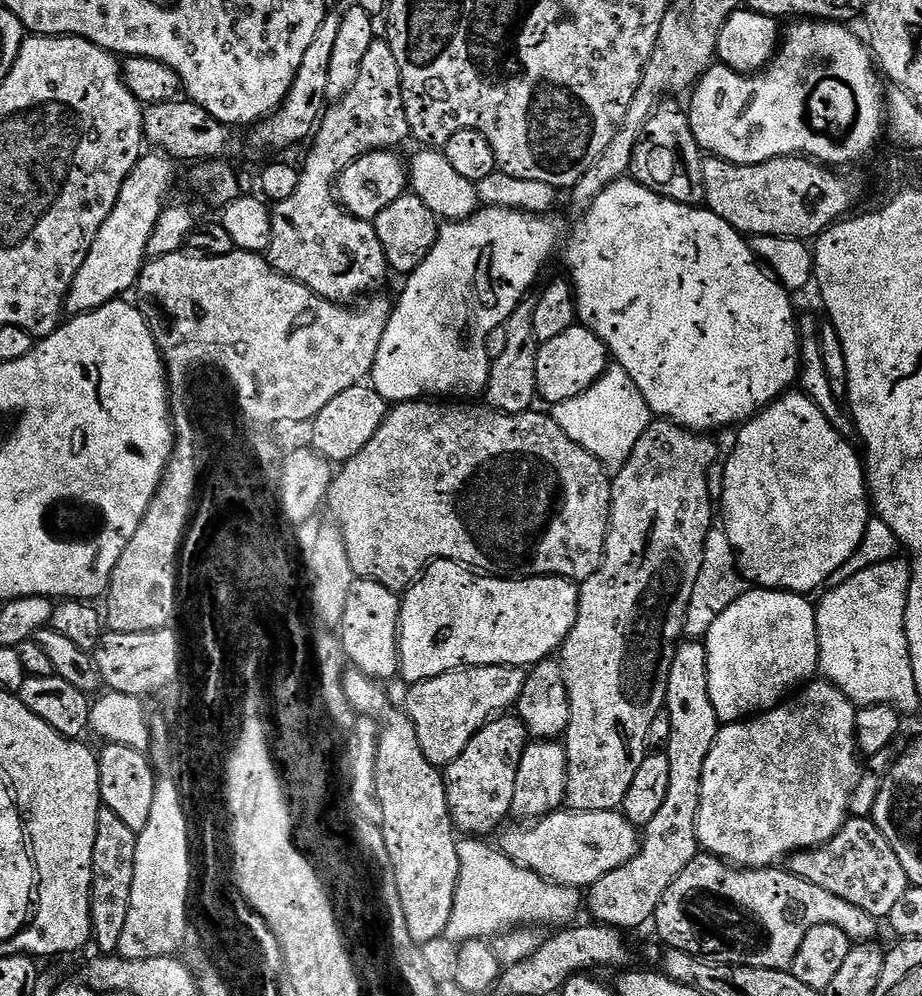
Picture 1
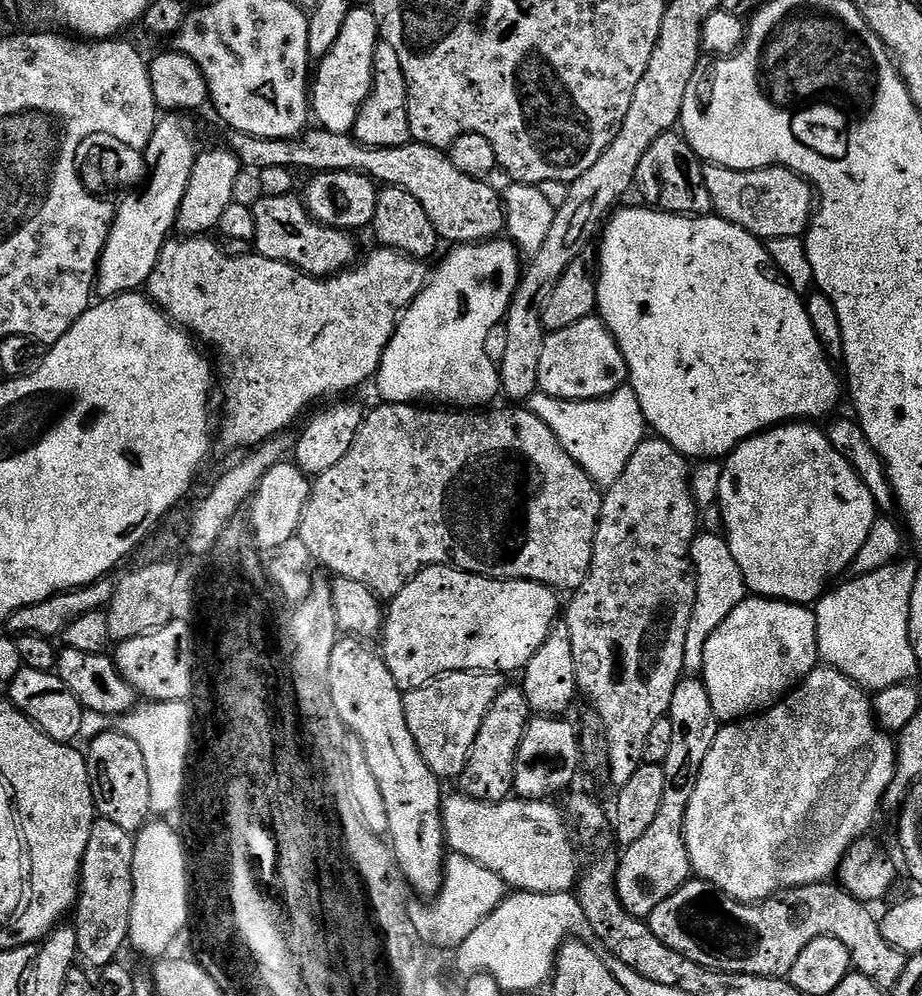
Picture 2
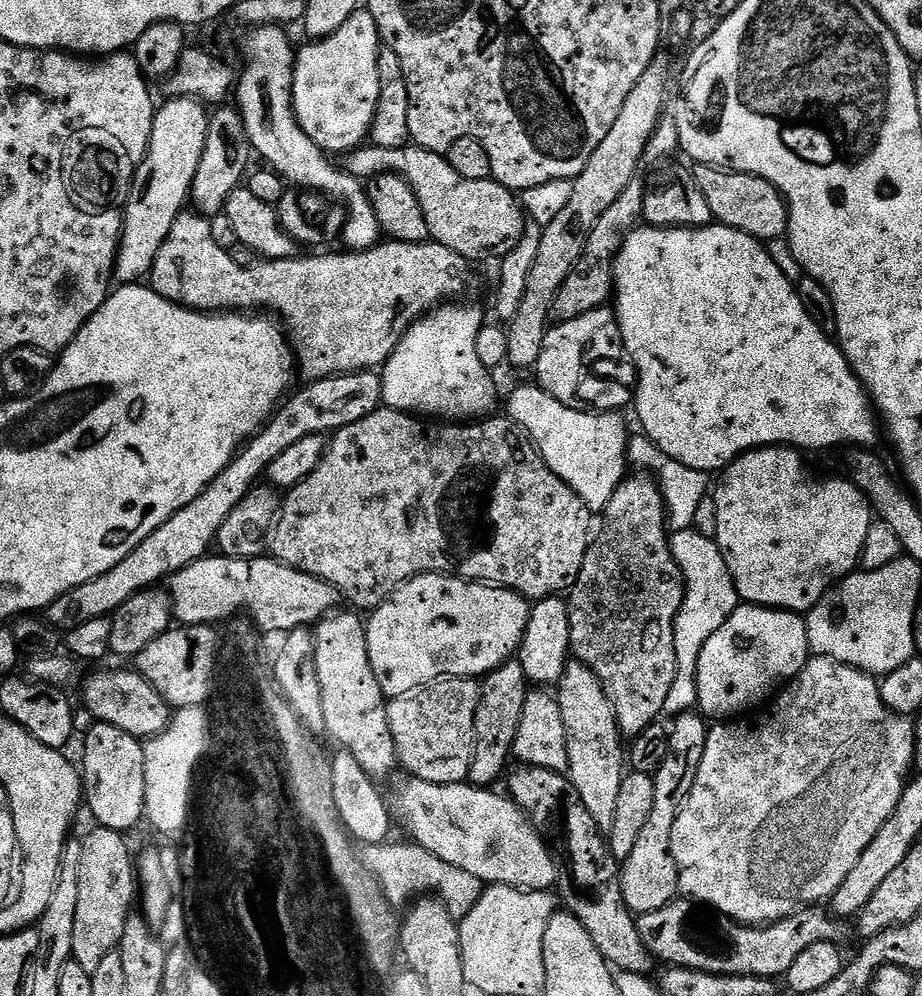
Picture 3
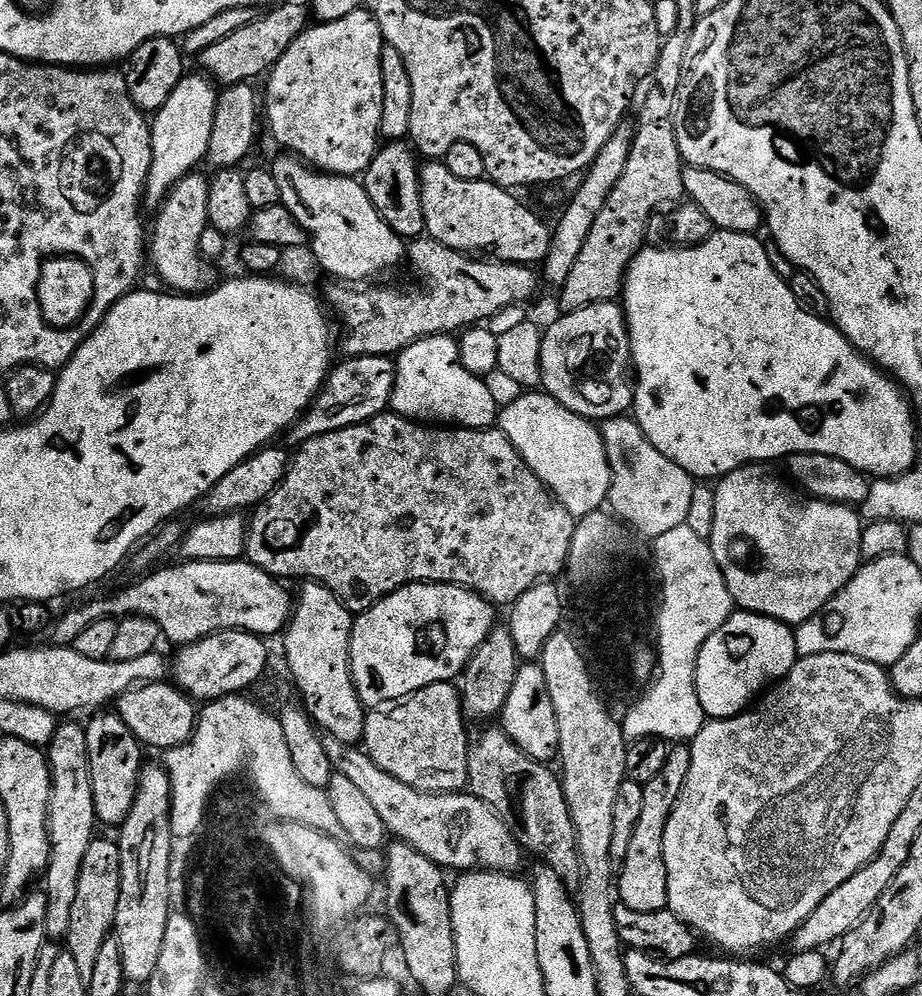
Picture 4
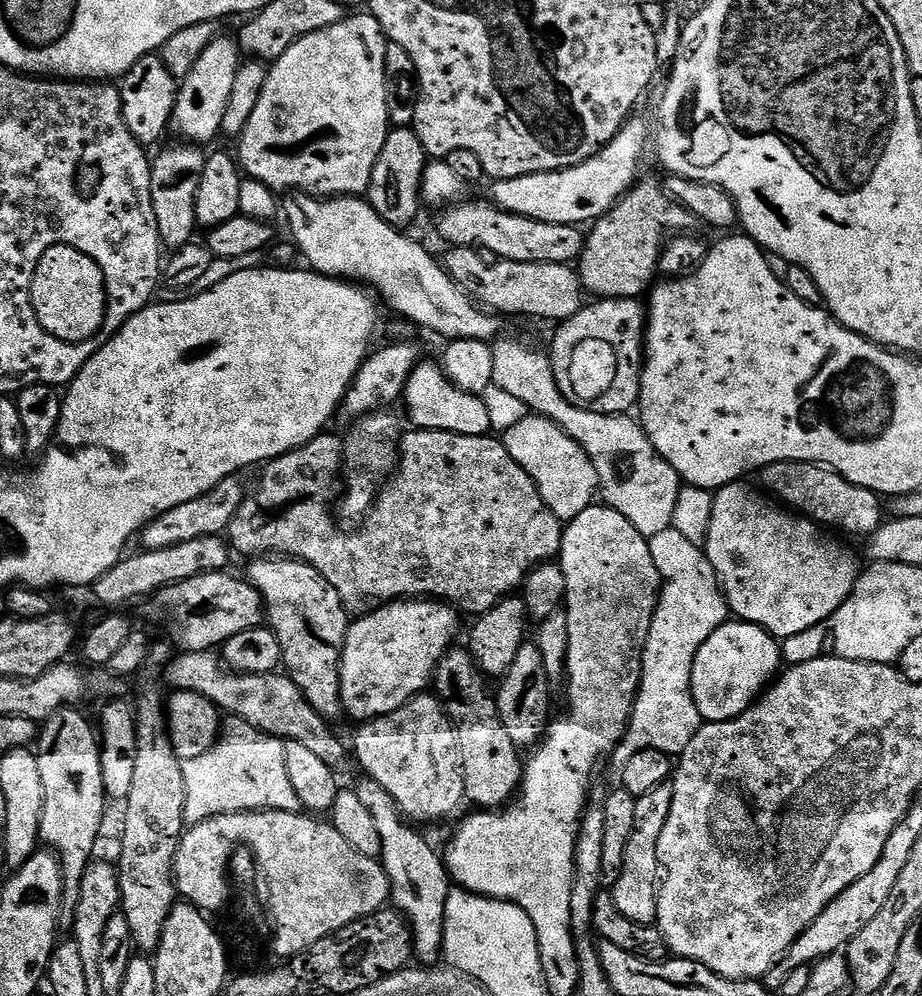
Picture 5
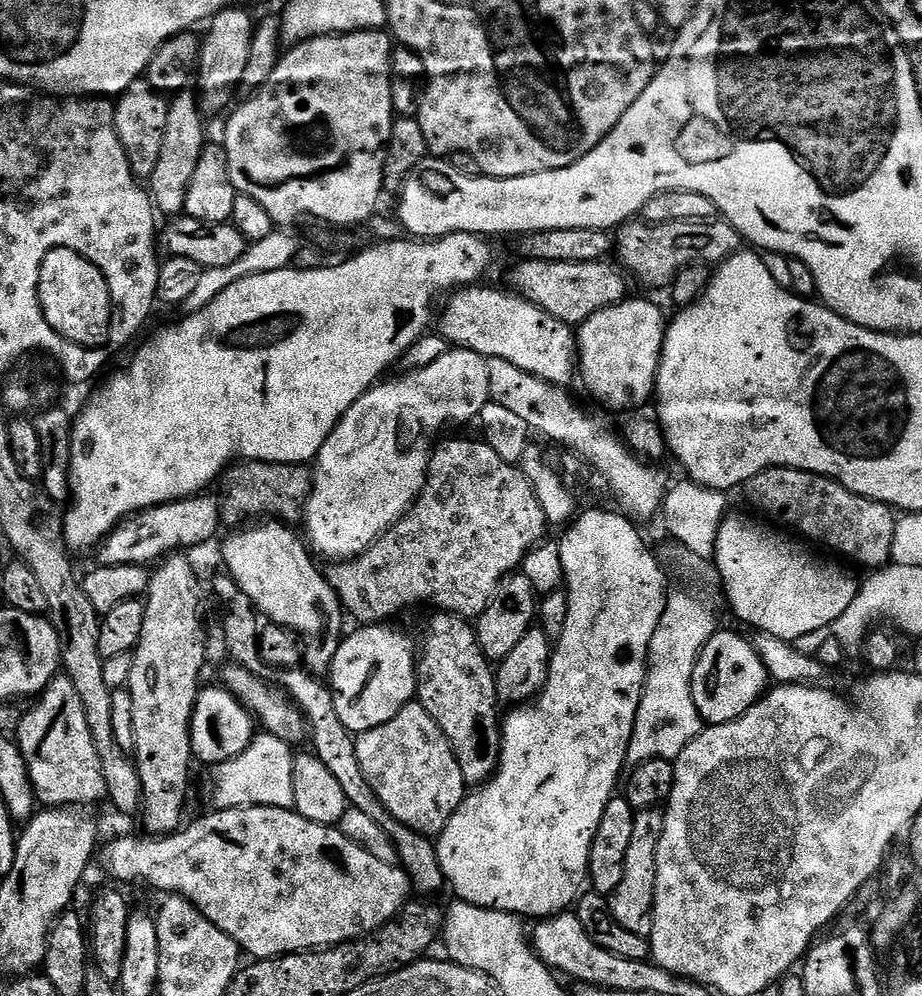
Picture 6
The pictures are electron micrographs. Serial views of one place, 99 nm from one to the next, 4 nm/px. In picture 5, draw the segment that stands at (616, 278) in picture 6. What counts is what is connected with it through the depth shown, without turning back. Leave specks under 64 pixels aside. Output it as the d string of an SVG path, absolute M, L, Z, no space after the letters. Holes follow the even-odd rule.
M452 246L447 251L442 256L444 268L454 278L454 282L462 286L462 290L466 290L480 307L487 308L490 312L503 314L505 317L537 316L540 320L563 322L578 314L586 303L580 273L572 264L514 262L499 258L491 260L475 248Z

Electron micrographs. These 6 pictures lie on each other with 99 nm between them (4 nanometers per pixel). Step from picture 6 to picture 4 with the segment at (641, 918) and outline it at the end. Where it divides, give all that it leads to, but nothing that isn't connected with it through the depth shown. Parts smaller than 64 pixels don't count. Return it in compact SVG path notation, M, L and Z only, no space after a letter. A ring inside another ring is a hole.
M680 742L669 747L666 764L662 772L653 781L644 785L642 798L642 818L638 818L638 827L634 829L634 838L630 838L630 850L626 850L626 862L618 868L618 900L623 907L643 912L662 912L668 906L668 875L666 874L666 858L664 857L664 835L666 822L676 809L678 798L682 794L682 786L686 786L686 774L690 774L690 758L692 749L687 743Z

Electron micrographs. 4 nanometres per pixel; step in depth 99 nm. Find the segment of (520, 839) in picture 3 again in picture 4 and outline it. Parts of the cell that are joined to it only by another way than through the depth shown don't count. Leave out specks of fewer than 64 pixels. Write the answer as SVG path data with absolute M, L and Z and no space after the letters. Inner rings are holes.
M324 736L324 745L326 746L326 758L330 758L332 771L335 775L350 778L354 786L365 795L370 801L370 806L378 810L382 818L385 829L392 832L397 841L401 844L414 846L418 854L426 854L430 862L434 862L440 868L451 870L457 868L457 873L463 874L476 869L484 869L489 872L506 872L509 874L517 871L516 867L520 864L520 852L522 845L516 839L515 832L509 828L507 822L498 815L486 802L482 802L477 796L463 792L420 792L414 786L386 774L382 766L378 766L364 751L363 747L355 744L347 744L333 736Z

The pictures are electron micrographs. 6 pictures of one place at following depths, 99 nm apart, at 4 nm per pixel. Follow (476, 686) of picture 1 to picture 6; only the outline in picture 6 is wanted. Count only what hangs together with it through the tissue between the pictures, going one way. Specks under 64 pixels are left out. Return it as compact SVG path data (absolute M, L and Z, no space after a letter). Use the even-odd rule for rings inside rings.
M413 702L402 706L390 722L382 726L374 726L374 730L366 730L355 737L356 757L358 766L362 768L362 774L366 782L372 787L382 806L395 820L405 824L407 828L413 828L416 832L425 834L438 834L446 826L448 819L458 810L458 806L464 801L466 785L462 778L462 770L458 766L458 758L454 758L454 750L442 734L438 722L426 714L426 710L419 702Z

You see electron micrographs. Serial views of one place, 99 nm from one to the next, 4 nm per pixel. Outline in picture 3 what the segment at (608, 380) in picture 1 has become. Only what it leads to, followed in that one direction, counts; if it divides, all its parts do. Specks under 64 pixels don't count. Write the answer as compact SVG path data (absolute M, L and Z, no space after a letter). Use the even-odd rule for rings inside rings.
M535 383L524 384L508 396L506 415L540 452L544 465L571 486L593 514L603 513L614 490L626 478L630 431L620 412L579 412Z

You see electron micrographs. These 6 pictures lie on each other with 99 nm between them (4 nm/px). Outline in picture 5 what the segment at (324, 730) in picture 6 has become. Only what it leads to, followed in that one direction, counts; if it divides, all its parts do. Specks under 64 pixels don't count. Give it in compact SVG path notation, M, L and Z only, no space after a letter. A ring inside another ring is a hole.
M360 778L354 784L358 798L370 810L378 835L382 837L380 856L384 872L388 875L390 904L397 912L401 912L412 927L412 946L414 956L421 965L432 966L441 959L444 947L444 919L446 918L446 898L450 891L450 877L446 860L432 849L432 844L420 832L415 832L400 807L386 794L378 782Z

